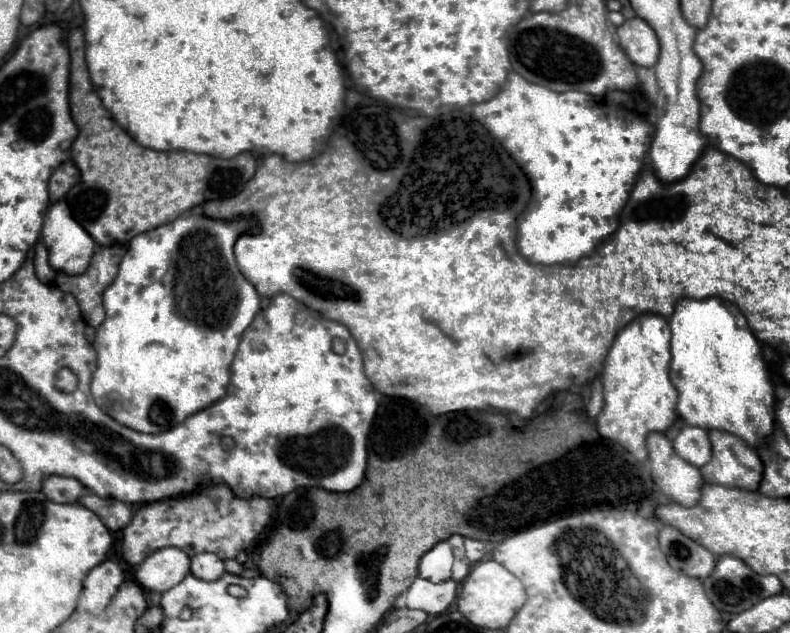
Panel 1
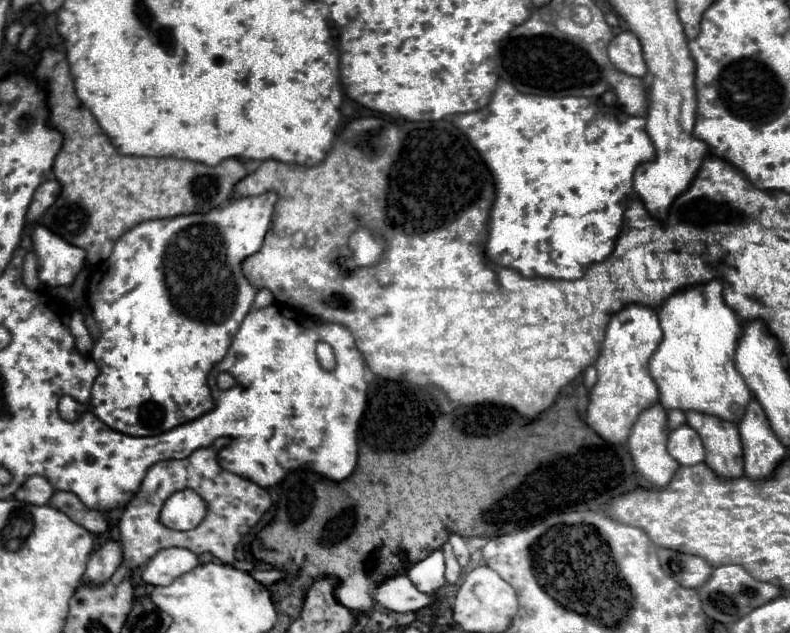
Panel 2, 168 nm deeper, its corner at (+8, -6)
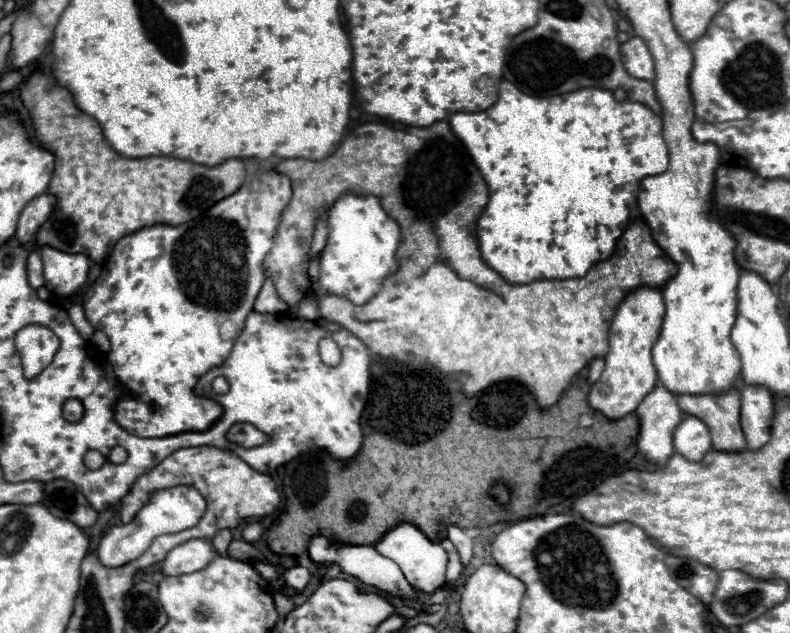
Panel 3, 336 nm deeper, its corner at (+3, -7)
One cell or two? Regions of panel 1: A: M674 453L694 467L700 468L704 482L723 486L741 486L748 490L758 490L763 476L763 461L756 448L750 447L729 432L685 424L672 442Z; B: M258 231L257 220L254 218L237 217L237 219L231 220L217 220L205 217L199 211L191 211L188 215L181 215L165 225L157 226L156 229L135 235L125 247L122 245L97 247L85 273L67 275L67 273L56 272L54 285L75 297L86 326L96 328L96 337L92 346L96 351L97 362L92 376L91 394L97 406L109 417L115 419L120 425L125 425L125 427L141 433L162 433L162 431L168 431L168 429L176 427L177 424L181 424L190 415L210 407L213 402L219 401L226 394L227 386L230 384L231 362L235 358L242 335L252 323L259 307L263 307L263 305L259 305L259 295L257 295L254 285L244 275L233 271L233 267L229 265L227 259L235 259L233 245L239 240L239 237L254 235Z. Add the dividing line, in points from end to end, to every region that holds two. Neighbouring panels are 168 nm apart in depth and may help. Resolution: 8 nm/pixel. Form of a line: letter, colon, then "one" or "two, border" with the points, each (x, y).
A: two, border (708, 430), (711, 458), (699, 467)
B: two, border (125, 247), (115, 276), (102, 291), (102, 307), (105, 316), (96, 328)

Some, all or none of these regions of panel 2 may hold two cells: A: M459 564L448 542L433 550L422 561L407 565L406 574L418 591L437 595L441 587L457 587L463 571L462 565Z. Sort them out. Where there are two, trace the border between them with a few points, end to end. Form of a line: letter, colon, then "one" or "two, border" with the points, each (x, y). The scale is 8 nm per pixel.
A: two, border (441, 548), (445, 566), (444, 578), (447, 586)

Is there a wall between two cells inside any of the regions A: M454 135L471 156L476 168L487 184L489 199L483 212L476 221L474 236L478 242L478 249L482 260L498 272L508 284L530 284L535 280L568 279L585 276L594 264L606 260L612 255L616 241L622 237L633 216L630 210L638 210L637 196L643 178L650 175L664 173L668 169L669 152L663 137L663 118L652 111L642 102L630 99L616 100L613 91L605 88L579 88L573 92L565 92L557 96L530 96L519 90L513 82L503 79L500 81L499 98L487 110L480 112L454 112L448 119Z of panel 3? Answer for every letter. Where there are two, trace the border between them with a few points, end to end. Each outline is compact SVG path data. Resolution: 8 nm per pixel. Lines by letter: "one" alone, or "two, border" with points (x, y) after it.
A: one

